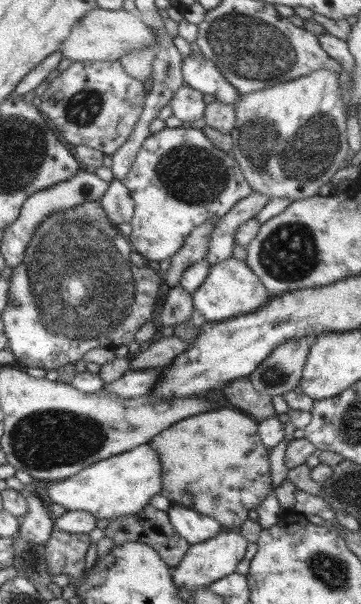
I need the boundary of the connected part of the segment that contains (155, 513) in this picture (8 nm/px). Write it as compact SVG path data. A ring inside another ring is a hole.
M147 505L141 512L133 514L133 516L121 516L114 518L109 522L109 525L103 529L105 538L109 538L113 542L114 546L119 546L123 542L141 542L143 544L149 544L159 556L161 560L169 567L175 567L187 551L191 544L189 544L184 538L181 538L177 531L171 526L169 522L168 514L162 510L157 510L154 506Z

